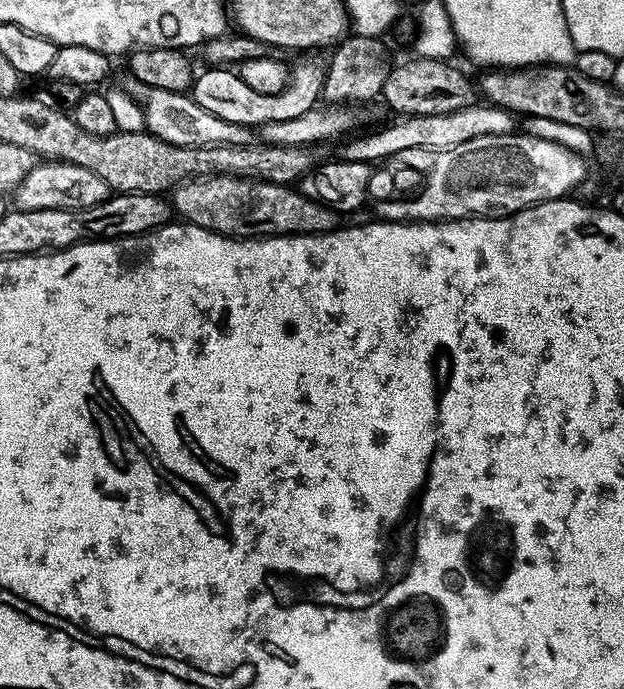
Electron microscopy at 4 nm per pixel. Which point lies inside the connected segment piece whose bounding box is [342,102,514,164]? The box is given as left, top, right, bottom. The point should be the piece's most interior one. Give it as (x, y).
(455, 129)

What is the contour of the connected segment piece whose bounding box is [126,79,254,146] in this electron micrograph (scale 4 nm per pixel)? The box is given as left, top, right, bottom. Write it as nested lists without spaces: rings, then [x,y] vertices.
[[[129,79],[127,91],[143,107],[144,123],[147,131],[176,146],[206,146],[207,144],[250,144],[254,140],[251,127],[243,124],[231,124],[214,114],[210,110],[202,110],[198,102],[191,95],[170,90],[158,90],[145,84],[139,84]]]

